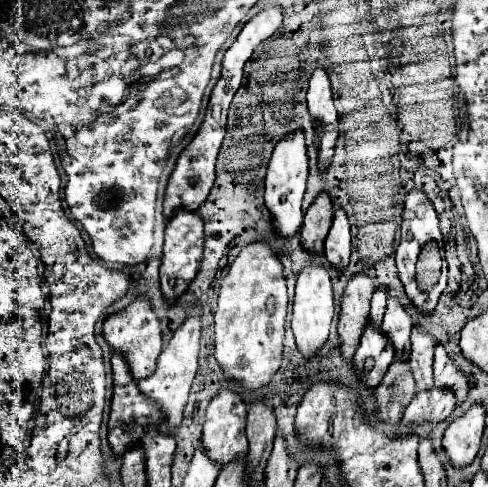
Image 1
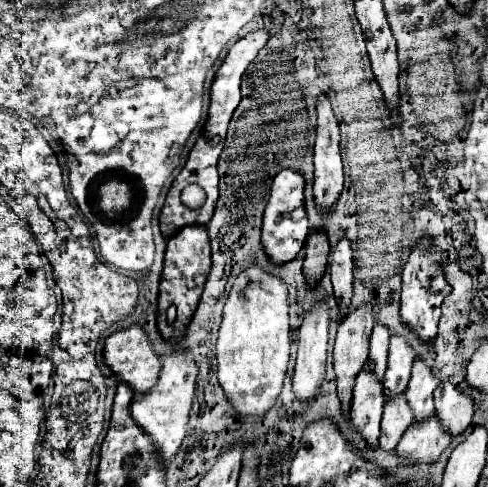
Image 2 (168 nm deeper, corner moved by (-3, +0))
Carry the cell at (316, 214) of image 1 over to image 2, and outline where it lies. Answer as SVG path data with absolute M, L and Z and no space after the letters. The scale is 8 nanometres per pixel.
M315 230L309 234L307 242L305 242L305 266L303 266L303 274L307 278L307 282L313 286L315 282L321 280L325 268L327 268L327 256L329 256L329 238L325 232Z

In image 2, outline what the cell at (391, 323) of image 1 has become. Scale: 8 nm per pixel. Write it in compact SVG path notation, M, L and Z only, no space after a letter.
M393 334L389 344L389 364L383 378L387 396L405 392L413 360L415 360L415 350L405 342L405 338L401 338L401 334Z

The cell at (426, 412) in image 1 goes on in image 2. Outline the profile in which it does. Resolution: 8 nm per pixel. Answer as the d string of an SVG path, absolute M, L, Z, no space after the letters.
M433 414L423 422L409 424L401 436L401 442L397 444L397 454L407 456L415 462L435 462L449 444L449 432L443 430L439 418Z

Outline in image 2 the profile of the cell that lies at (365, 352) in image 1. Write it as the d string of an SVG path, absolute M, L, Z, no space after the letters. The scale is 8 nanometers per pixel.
M369 364L363 366L361 374L355 378L353 400L351 400L351 422L359 428L361 436L369 442L369 446L377 446L379 442L379 422L385 404L383 382L375 378Z

